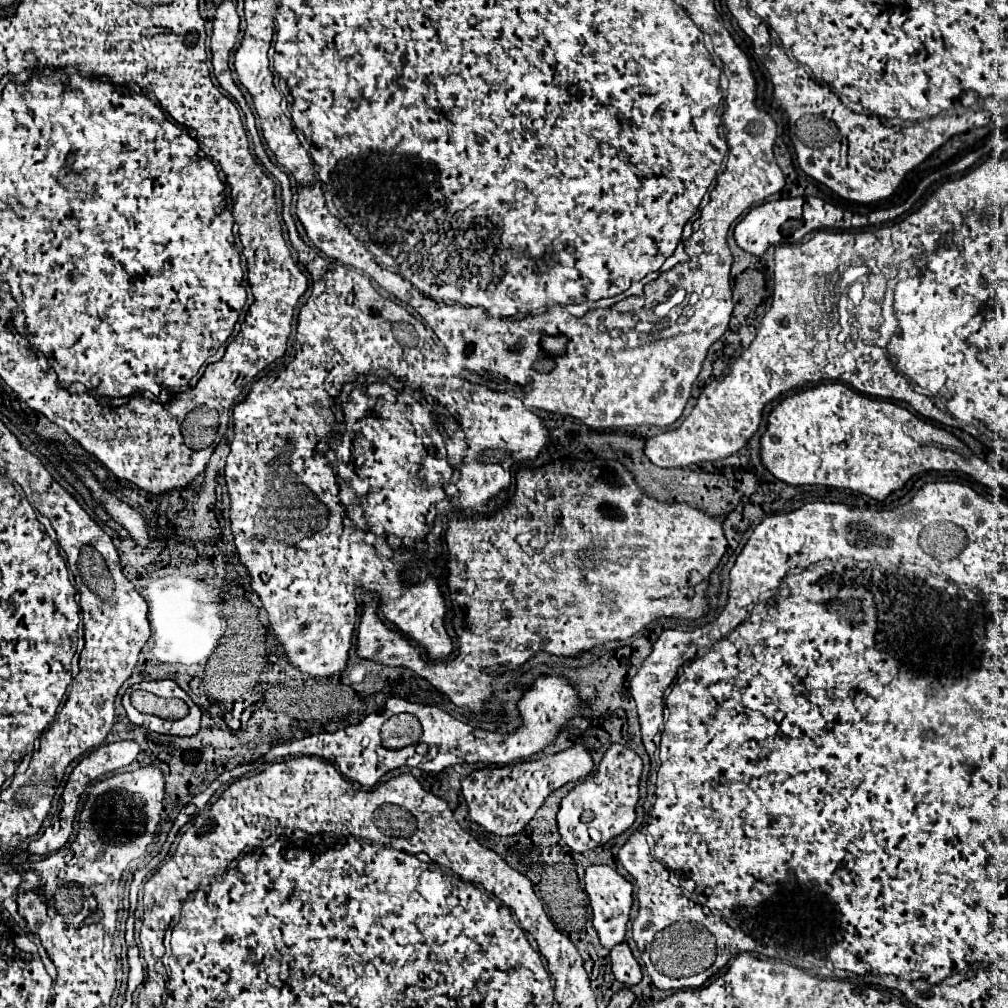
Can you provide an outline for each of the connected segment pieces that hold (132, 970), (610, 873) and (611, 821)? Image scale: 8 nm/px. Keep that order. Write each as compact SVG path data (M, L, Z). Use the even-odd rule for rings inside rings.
M127 920L127 934L125 934L125 940L127 940L127 946L129 946L129 988L127 988L127 998L135 992L135 988L145 980L145 974L143 974L143 966L141 966L141 960L139 960L139 950L137 950L137 944L135 944L135 938L133 938L133 922Z
M593 864L585 870L585 892L589 894L593 908L593 926L599 934L599 940L605 948L613 948L615 944L625 940L625 928L629 922L629 912L633 904L633 884L621 876L615 868L607 864Z
M611 744L611 748L605 752L597 774L591 778L579 782L563 800L561 810L557 812L557 826L563 838L563 844L567 844L573 852L587 852L595 846L605 844L617 834L623 834L631 824L635 822L635 804L639 798L639 776L641 776L643 762L641 758L621 746ZM583 810L593 810L595 818L589 824L581 822Z

